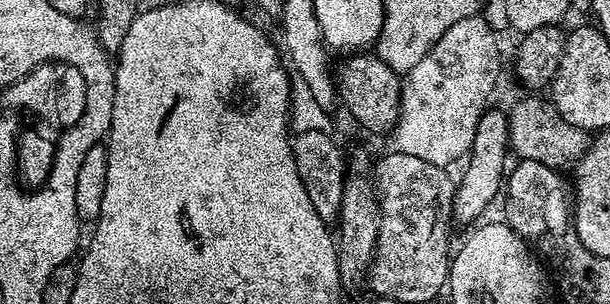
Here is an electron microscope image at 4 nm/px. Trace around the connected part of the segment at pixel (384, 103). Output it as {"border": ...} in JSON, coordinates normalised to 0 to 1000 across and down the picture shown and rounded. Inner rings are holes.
{"border":[[[580,171],[572,181],[574,191],[561,220],[556,224],[554,243],[551,230],[551,309],[557,326],[564,362],[579,378],[593,388],[595,431],[608,428],[613,441],[626,441],[644,431],[652,411],[652,378],[659,359],[659,286],[661,260],[656,253],[654,234],[644,230],[626,191],[621,191],[613,171]]]}

